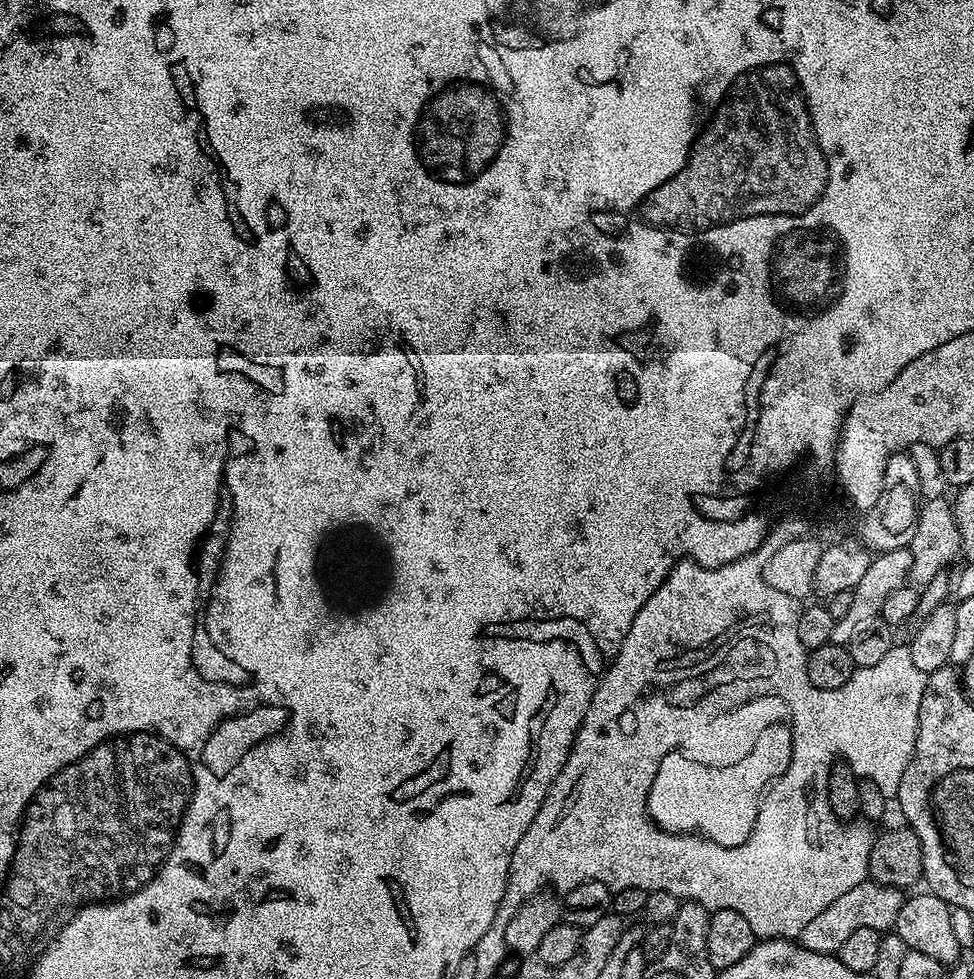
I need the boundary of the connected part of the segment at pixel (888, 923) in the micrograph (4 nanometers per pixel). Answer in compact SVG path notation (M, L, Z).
M869 878L863 880L854 890L846 890L842 898L837 898L835 902L830 902L818 918L813 918L806 930L802 930L798 937L798 942L806 950L811 952L822 952L825 954L834 954L842 942L846 942L847 936L854 934L854 930L863 928L873 928L881 934L889 931L895 925L898 918L898 910L902 910L905 893L898 888L891 888L885 884L878 884L875 880Z

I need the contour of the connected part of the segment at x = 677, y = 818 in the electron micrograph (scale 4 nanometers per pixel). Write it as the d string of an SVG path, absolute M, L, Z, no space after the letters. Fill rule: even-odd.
M670 756L658 774L654 792L649 795L648 814L665 832L704 836L718 842L718 846L733 848L750 838L761 801L756 796L756 788L764 790L760 784L752 784L752 788L732 788L736 776L728 772L724 780L720 776L726 776L726 772L712 768L720 768L720 764L704 764L704 768L692 772L692 776L676 776L676 756ZM696 808L700 808L700 820L696 820Z

